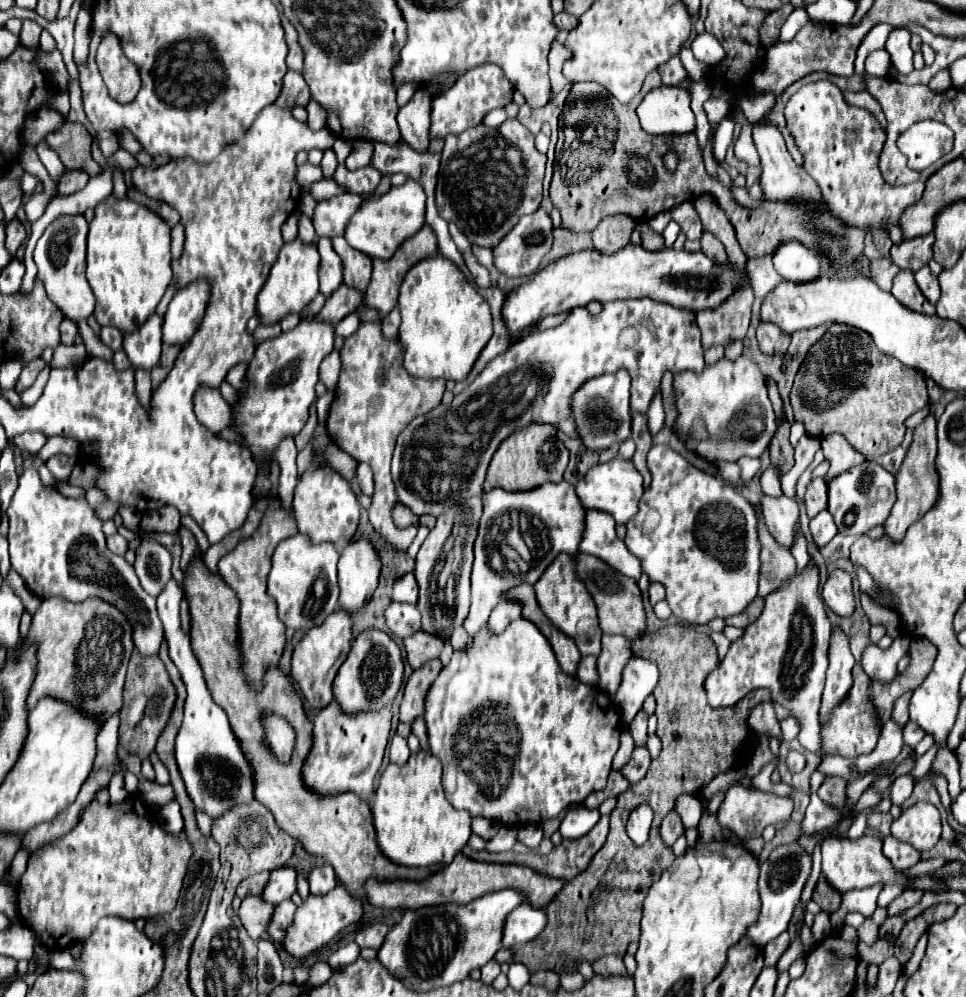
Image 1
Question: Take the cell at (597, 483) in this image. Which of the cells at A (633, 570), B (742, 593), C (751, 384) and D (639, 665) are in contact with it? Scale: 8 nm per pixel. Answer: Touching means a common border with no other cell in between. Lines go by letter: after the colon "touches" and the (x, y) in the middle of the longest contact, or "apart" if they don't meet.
A: touches (604, 511)
B: touches (638, 506)
C: apart
D: apart

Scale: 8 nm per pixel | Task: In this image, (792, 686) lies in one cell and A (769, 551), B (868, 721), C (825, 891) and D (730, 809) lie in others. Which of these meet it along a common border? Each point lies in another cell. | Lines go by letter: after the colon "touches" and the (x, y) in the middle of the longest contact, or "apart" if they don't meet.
A: touches (781, 583)
B: touches (819, 737)
C: apart
D: apart

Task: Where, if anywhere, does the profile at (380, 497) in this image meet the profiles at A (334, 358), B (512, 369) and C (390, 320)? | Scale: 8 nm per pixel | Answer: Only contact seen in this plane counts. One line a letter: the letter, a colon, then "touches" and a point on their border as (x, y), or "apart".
A: touches (340, 370)
B: touches (394, 450)
C: touches (384, 336)

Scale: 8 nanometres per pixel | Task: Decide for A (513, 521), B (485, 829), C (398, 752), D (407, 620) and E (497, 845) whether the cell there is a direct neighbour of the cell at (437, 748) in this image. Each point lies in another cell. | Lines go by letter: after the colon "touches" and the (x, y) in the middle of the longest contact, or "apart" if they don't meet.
A: touches (479, 629)
B: touches (489, 818)
C: apart
D: apart
E: touches (509, 824)

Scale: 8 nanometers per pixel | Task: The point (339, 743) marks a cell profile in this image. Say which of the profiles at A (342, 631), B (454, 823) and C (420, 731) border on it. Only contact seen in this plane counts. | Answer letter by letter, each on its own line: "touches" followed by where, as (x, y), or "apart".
A: touches (324, 707)
B: touches (375, 788)
C: apart

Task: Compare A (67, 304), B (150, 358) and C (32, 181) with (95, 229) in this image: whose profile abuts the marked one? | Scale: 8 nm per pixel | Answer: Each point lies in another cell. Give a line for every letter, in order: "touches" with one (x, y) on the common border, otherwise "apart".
A: touches (85, 270)
B: touches (140, 326)
C: apart

